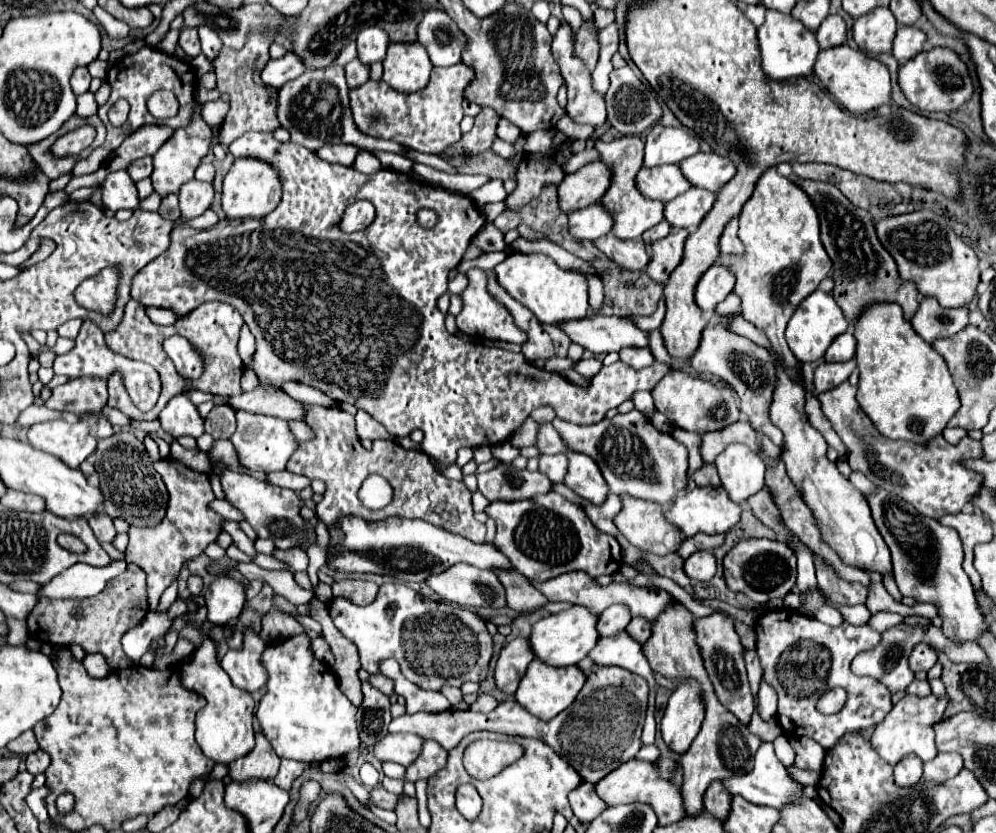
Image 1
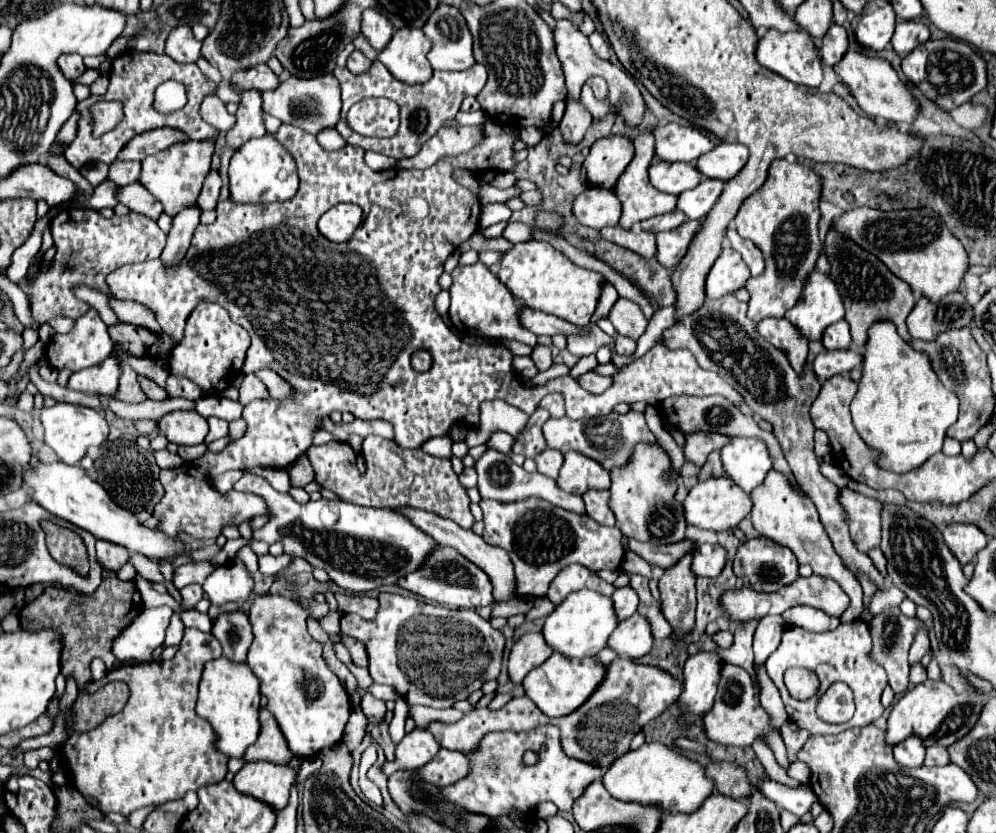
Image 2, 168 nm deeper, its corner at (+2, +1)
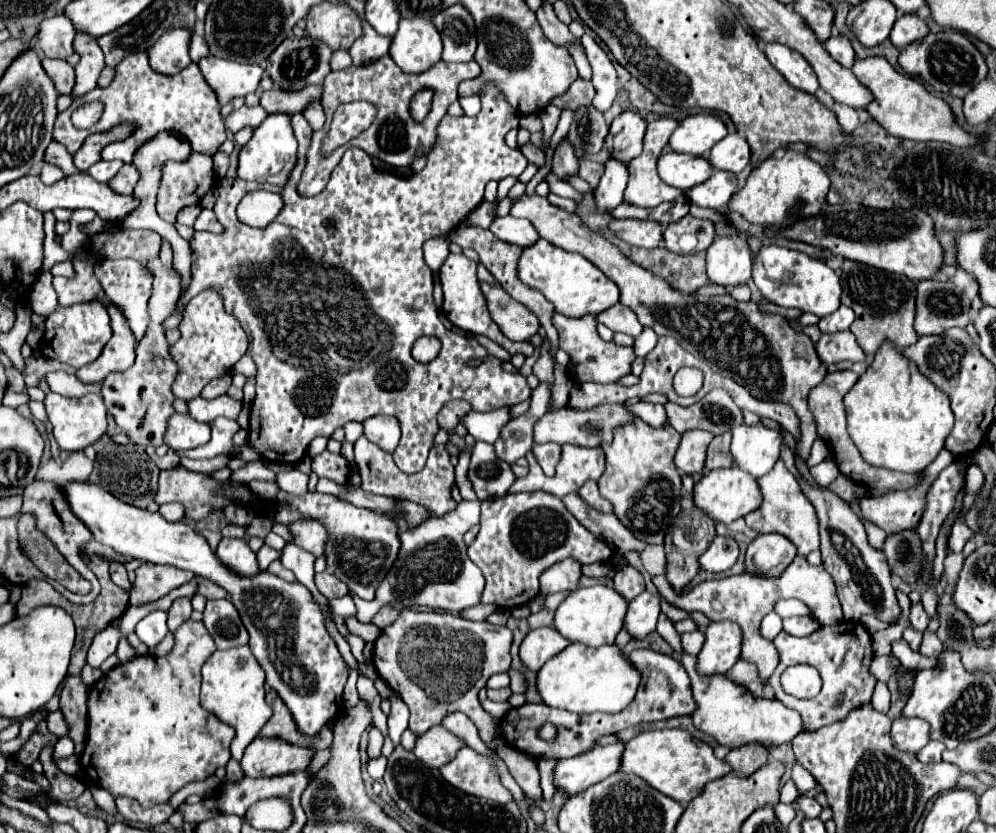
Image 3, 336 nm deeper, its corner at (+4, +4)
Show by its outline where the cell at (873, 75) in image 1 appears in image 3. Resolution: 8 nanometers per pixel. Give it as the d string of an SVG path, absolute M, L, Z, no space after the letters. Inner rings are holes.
M855 57L853 75L873 93L873 101L867 105L867 113L875 121L879 121L887 129L887 133L913 141L947 141L959 147L977 143L977 137L969 135L955 123L953 113L943 99L931 95L913 77L897 73L885 57Z

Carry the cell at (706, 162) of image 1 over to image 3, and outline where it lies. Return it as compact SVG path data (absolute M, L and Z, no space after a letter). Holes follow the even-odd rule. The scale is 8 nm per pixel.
M737 133L727 135L719 143L713 145L707 161L713 165L713 169L741 173L749 163L749 145L745 137Z

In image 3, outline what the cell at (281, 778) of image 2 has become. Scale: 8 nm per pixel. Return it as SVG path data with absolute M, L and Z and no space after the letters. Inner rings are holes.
M257 737L245 749L241 769L245 777L279 777L295 771L305 771L311 761L307 749L295 749L281 741L263 741Z

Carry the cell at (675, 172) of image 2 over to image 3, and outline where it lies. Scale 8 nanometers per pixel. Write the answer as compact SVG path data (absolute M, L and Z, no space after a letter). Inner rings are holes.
M683 153L661 155L657 169L663 183L683 191L709 179L713 171L709 161L705 161L705 157L683 157Z

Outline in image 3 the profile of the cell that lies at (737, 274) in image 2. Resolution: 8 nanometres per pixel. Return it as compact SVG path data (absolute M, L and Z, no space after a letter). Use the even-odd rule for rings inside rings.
M717 237L707 249L707 277L721 287L743 285L751 279L751 251L739 237Z

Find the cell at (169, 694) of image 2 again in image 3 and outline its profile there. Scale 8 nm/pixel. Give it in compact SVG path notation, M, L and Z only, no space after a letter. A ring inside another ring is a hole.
M185 621L177 631L175 631L175 647L171 649L169 655L165 657L153 657L153 655L143 655L143 657L135 657L127 663L119 663L117 667L113 667L111 671L107 671L95 685L91 685L89 689L89 699L87 699L87 743L85 743L85 749L83 753L79 755L79 767L81 771L93 781L97 783L99 787L103 787L105 791L109 791L113 797L129 797L129 799L135 799L139 801L139 805L143 807L153 807L153 805L159 805L159 803L167 803L167 799L179 791L181 787L185 787L187 783L193 783L193 781L203 781L211 775L215 775L217 767L225 767L227 761L231 759L231 753L229 753L229 745L235 737L235 731L219 721L215 715L211 715L209 711L203 711L203 707L199 705L199 687L201 687L201 667L203 663L215 653L215 643L211 639L211 635L207 633L205 625L201 621Z

